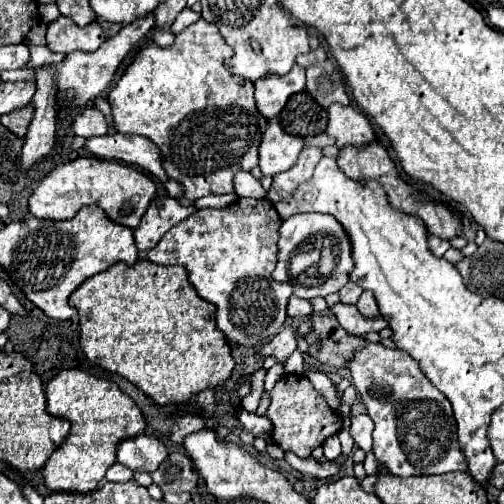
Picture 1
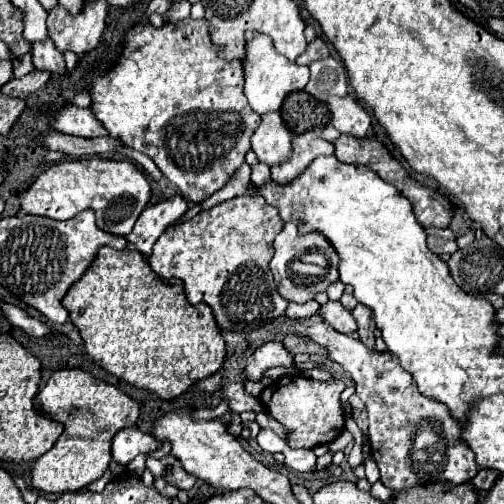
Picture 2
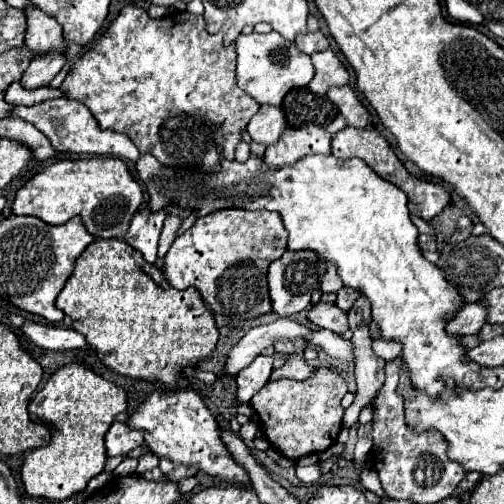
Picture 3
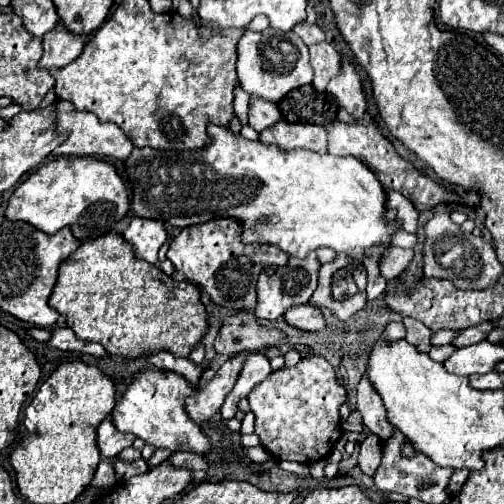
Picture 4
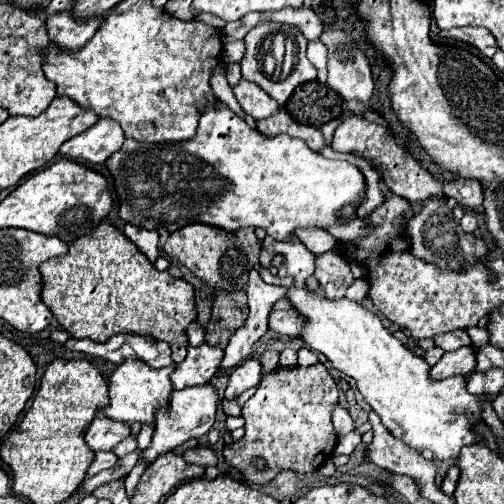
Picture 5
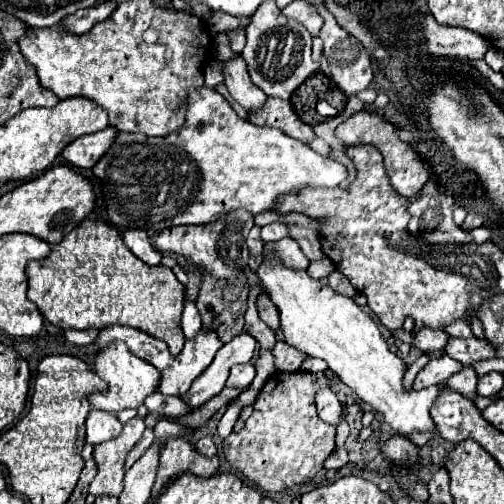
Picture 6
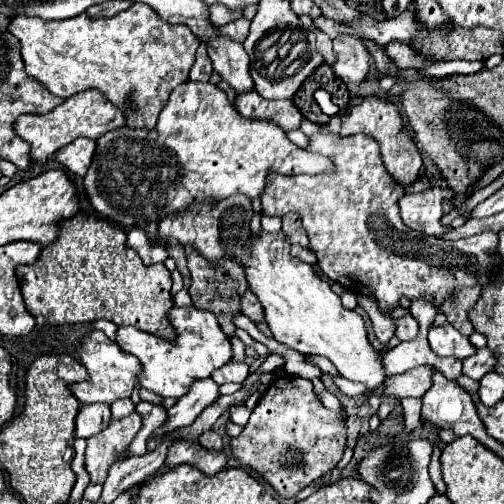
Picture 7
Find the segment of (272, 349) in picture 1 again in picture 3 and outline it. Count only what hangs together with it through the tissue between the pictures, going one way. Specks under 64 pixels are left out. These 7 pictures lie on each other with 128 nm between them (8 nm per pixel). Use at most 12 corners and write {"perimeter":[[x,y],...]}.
{"perimeter":[[260,354],[236,376],[238,404],[268,382],[274,356]]}

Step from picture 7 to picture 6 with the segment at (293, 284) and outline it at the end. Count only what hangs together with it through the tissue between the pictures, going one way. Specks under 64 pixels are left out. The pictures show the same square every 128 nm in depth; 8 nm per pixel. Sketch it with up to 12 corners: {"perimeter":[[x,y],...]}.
{"perimeter":[[262,262],[286,344],[326,360],[398,434],[436,434],[446,386],[408,364],[352,298]]}

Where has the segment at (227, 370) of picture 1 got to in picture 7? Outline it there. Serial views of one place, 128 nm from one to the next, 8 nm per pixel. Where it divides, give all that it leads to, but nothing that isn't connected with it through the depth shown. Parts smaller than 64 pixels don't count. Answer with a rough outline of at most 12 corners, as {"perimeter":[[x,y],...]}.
{"perimeter":[[76,214],[18,266],[26,310],[176,340],[172,278]]}

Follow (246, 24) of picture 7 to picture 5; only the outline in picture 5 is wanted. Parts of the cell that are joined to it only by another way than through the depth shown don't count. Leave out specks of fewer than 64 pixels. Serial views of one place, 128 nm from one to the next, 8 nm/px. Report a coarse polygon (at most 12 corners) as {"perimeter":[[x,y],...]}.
{"perimeter":[[242,40],[224,46],[224,62],[240,62],[244,56]]}

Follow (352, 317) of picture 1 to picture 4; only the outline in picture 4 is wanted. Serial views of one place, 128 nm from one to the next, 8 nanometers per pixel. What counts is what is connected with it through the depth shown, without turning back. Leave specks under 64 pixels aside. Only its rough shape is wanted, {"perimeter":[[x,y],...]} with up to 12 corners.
{"perimeter":[[302,304],[284,314],[300,330],[324,330],[322,310]]}

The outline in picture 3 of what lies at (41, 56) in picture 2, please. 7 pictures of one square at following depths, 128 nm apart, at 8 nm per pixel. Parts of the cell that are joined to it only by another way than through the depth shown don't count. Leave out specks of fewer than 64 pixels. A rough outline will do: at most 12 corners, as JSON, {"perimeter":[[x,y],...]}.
{"perimeter":[[40,8],[26,12],[34,56],[64,50],[62,28]]}

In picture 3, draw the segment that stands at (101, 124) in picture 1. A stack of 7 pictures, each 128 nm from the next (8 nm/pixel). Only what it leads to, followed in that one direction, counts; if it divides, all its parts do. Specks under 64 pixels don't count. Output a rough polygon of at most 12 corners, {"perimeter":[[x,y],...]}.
{"perimeter":[[70,98],[16,106],[56,150],[120,156],[124,140]]}

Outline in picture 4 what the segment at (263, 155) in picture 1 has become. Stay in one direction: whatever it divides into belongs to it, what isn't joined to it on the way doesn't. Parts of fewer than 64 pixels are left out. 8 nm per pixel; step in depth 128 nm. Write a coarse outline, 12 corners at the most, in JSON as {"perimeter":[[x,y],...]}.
{"perimeter":[[250,96],[248,118],[256,132],[282,118],[274,102]]}

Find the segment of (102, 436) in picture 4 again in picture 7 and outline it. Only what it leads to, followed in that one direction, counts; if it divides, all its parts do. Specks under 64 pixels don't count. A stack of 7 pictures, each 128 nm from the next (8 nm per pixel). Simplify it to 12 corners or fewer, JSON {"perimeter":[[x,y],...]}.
{"perimeter":[[82,404],[76,438],[92,438],[110,424],[110,406]]}

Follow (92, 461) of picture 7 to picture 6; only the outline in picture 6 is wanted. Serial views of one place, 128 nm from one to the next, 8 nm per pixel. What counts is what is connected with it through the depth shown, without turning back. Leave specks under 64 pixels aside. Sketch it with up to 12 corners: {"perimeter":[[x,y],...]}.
{"perimeter":[[136,416],[124,432],[94,448],[98,474],[92,496],[120,496],[124,456],[140,440],[144,420]]}

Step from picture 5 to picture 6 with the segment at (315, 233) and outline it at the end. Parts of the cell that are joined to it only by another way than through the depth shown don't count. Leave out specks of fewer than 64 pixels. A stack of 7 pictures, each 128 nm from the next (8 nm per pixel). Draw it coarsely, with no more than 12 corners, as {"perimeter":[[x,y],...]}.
{"perimeter":[[268,224],[260,228],[264,242],[286,238],[286,224]]}

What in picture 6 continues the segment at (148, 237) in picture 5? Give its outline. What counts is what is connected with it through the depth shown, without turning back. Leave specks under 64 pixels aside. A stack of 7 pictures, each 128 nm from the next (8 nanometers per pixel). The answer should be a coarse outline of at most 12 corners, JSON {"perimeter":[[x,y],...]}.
{"perimeter":[[126,230],[124,244],[148,266],[158,266],[156,250],[144,230]]}

